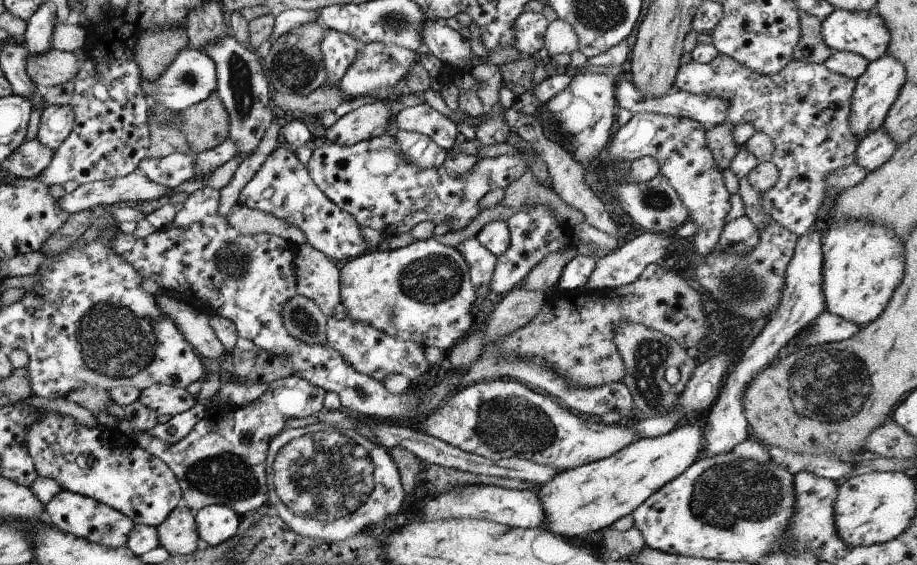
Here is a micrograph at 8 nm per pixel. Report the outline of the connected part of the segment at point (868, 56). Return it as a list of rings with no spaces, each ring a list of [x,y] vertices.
[[[834,10],[826,19],[822,20],[820,34],[824,44],[833,51],[852,52],[862,56],[868,63],[882,58],[888,51],[890,34],[884,20],[872,12],[848,12],[848,10]]]

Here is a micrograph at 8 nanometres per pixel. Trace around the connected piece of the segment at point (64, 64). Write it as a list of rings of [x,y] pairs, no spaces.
[[[57,49],[42,52],[42,56],[28,54],[26,72],[35,86],[58,86],[78,75],[78,60],[72,52]]]

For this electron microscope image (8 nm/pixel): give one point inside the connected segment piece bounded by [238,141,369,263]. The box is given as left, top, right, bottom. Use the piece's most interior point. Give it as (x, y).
(283, 188)

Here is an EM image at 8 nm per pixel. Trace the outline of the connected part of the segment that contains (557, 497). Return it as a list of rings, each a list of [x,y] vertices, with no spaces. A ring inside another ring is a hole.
[[[689,420],[677,425],[668,434],[644,437],[605,459],[560,471],[543,485],[537,486],[539,489],[536,494],[545,514],[544,530],[566,538],[566,536],[580,536],[592,530],[603,530],[612,526],[620,518],[630,515],[659,488],[680,476],[691,464],[694,464],[703,442],[704,427],[692,424]]]

